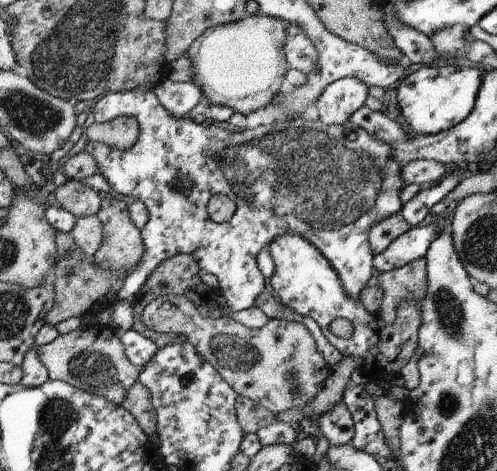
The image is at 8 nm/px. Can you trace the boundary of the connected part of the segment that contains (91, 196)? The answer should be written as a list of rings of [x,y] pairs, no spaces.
[[[67,179],[56,188],[55,199],[60,208],[68,210],[76,218],[82,218],[96,215],[103,198],[90,186],[84,186],[81,181]]]

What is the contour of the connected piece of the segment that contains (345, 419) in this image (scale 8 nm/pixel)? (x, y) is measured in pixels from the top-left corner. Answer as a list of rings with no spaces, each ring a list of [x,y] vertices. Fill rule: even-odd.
[[[343,401],[338,402],[332,410],[324,412],[317,420],[322,436],[328,439],[331,446],[344,446],[351,442],[355,434],[354,421]]]

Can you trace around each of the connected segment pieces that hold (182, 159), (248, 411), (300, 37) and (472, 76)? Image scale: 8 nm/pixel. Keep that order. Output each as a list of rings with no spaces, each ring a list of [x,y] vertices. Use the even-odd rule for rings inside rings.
[[[125,90],[120,92],[110,92],[106,94],[104,98],[100,98],[99,101],[94,101],[92,105],[92,114],[90,121],[110,122],[115,118],[121,117],[122,115],[128,115],[130,117],[136,118],[139,126],[139,136],[136,144],[129,148],[128,150],[114,150],[110,146],[104,146],[104,144],[98,144],[98,142],[90,141],[90,144],[86,146],[85,151],[94,157],[94,160],[98,162],[98,174],[102,174],[110,188],[116,190],[123,196],[136,197],[138,201],[142,202],[144,206],[148,209],[148,222],[146,226],[141,230],[141,237],[146,250],[144,251],[144,256],[142,260],[138,262],[138,268],[134,268],[130,274],[127,274],[123,281],[123,286],[118,291],[117,300],[110,308],[111,313],[109,313],[109,326],[112,327],[118,333],[132,329],[132,320],[134,320],[134,304],[138,300],[138,292],[140,292],[140,287],[144,286],[148,276],[152,274],[154,268],[160,266],[160,264],[169,259],[170,257],[178,254],[188,254],[189,256],[194,256],[196,262],[198,262],[199,270],[206,270],[210,274],[214,274],[219,282],[218,291],[226,299],[226,306],[232,310],[232,312],[242,312],[254,306],[256,298],[260,296],[262,290],[262,275],[258,269],[258,264],[256,263],[256,256],[260,254],[261,250],[264,250],[266,246],[270,246],[274,242],[276,236],[284,236],[286,232],[298,232],[300,236],[304,236],[310,244],[313,244],[321,253],[322,256],[326,257],[326,260],[330,262],[330,266],[334,268],[334,272],[338,274],[340,282],[342,282],[342,288],[346,290],[346,296],[350,296],[352,300],[360,301],[360,294],[362,290],[367,287],[368,280],[372,278],[372,267],[373,267],[373,250],[370,248],[370,241],[368,238],[368,232],[372,230],[374,224],[378,224],[380,220],[388,218],[388,216],[394,216],[394,214],[401,212],[403,207],[402,202],[400,202],[400,192],[404,188],[405,184],[402,182],[402,172],[400,172],[401,164],[394,160],[392,156],[392,148],[382,142],[382,140],[376,140],[372,134],[368,134],[366,130],[362,130],[360,127],[356,127],[351,121],[345,122],[344,124],[329,125],[324,124],[323,120],[305,120],[304,117],[292,118],[291,120],[279,120],[272,124],[266,124],[258,126],[257,128],[252,128],[244,130],[240,133],[230,133],[224,128],[220,128],[213,124],[205,125],[204,123],[196,123],[189,117],[177,118],[172,116],[166,108],[160,104],[156,94],[153,92],[140,92],[140,90]],[[178,180],[190,180],[192,186],[188,186],[185,192],[180,192],[178,190]],[[214,194],[226,194],[228,195],[234,204],[236,204],[236,210],[234,216],[227,221],[215,221],[210,218],[207,211],[208,200],[214,196]]]
[[[238,396],[236,412],[238,422],[245,433],[256,433],[257,430],[278,422],[275,413],[244,396]]]
[[[300,32],[294,37],[289,37],[284,44],[284,56],[287,66],[300,70],[304,74],[310,74],[318,64],[320,51],[306,34]]]
[[[431,64],[408,75],[397,88],[397,100],[401,113],[408,123],[407,134],[435,135],[460,124],[472,112],[481,82],[480,70],[467,66],[435,67],[435,64]]]

